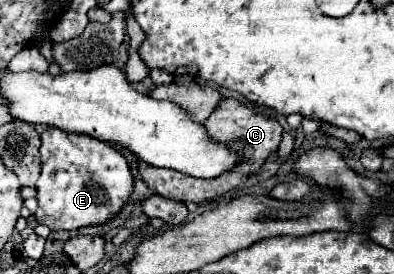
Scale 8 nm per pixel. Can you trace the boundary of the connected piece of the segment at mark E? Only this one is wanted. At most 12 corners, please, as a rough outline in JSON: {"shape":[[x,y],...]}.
{"shape":[[47,128],[35,218],[111,222],[133,194],[125,156]]}

